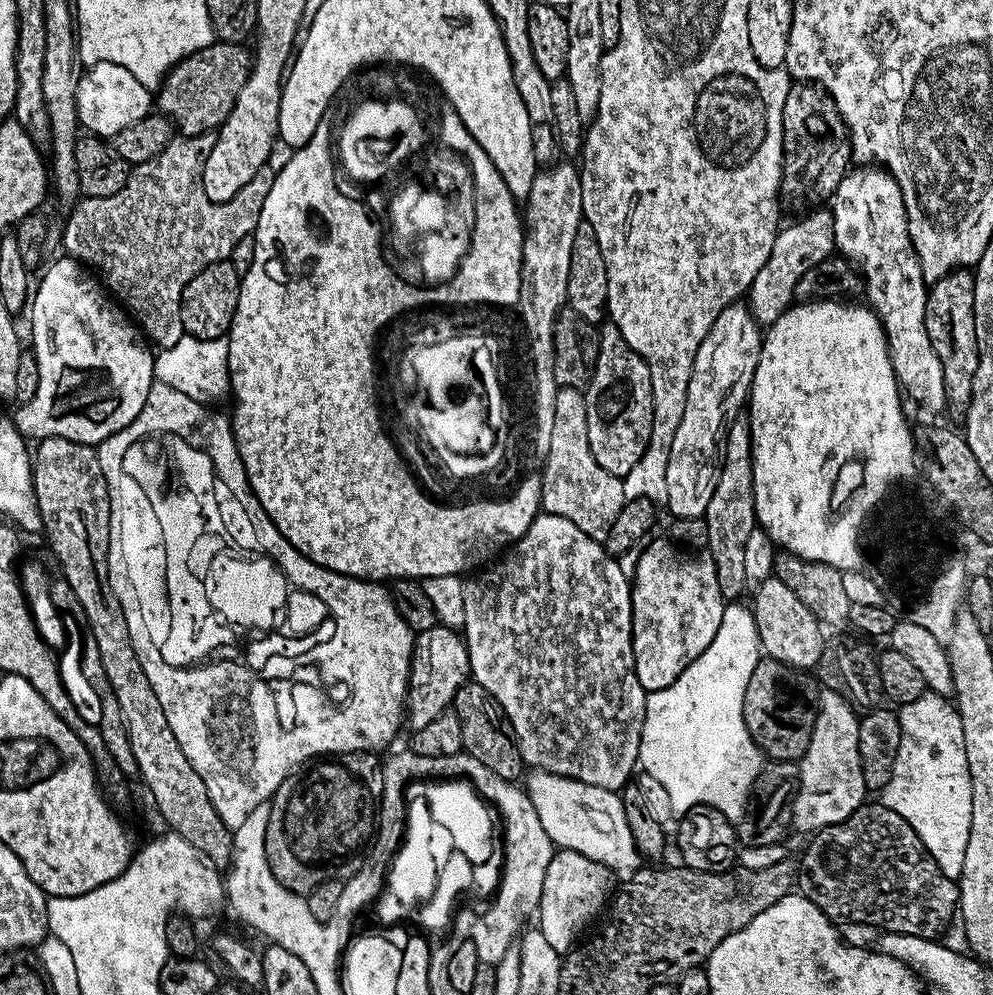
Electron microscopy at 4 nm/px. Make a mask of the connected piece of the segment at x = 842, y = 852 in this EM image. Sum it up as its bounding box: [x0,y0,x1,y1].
[798,802,960,940]

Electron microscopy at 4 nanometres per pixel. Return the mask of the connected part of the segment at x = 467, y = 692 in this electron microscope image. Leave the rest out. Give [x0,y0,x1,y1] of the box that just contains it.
[452,682,525,781]

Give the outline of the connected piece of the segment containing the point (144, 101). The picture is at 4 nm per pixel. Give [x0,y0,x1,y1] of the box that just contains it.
[76,62,154,138]

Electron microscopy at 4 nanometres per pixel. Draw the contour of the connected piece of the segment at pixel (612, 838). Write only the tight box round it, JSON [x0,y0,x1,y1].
[526,770,642,873]

